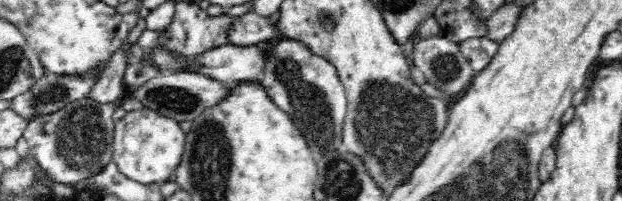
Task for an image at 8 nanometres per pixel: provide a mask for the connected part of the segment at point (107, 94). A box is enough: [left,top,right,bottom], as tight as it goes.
[87,48,126,104]

